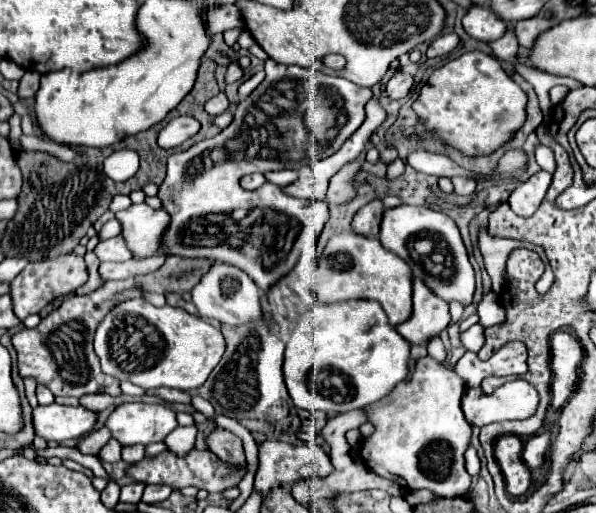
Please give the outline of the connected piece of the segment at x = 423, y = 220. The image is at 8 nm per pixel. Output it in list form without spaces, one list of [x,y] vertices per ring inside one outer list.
[[[398,205],[386,209],[380,225],[380,241],[388,251],[402,257],[410,265],[412,273],[420,277],[438,297],[446,301],[456,299],[464,305],[472,301],[474,269],[468,261],[460,231],[448,215],[416,205]]]

